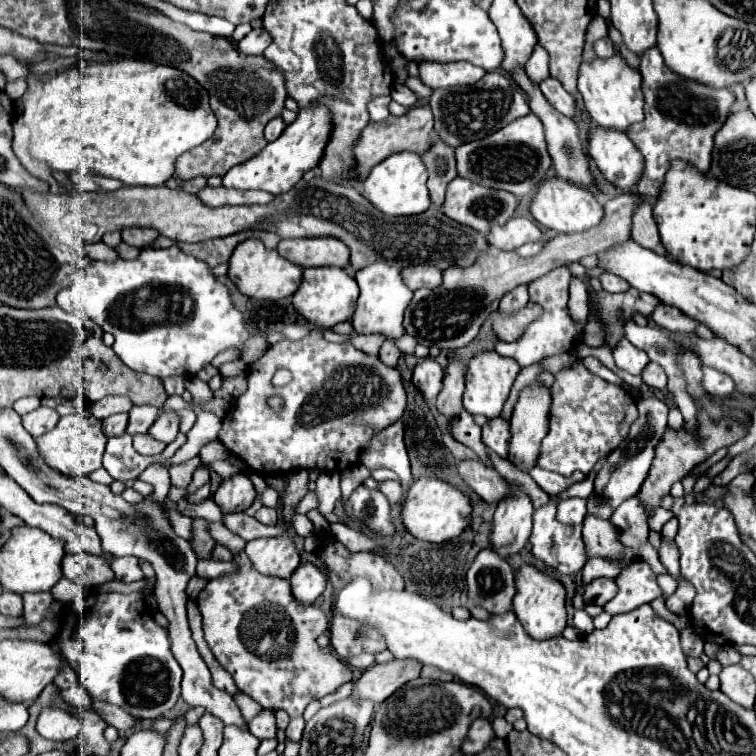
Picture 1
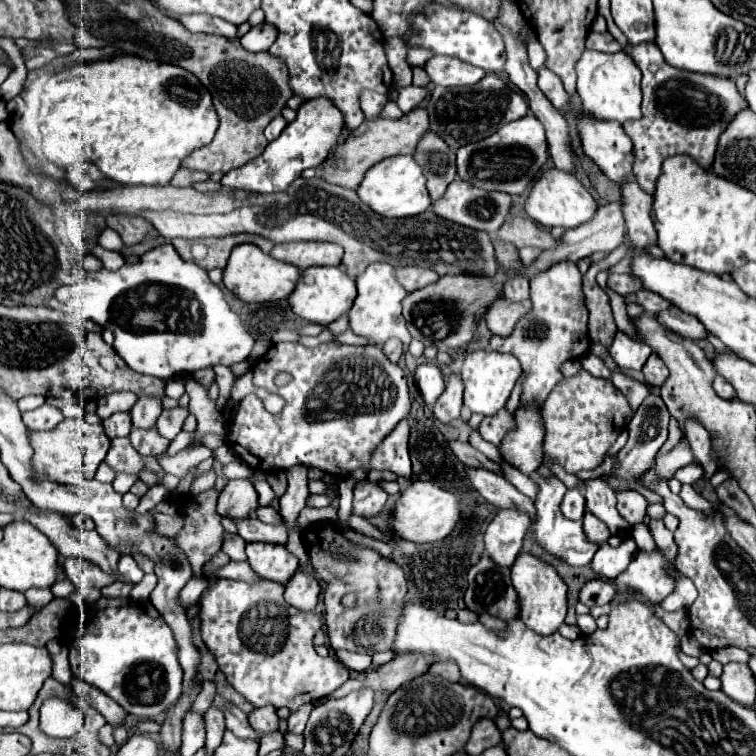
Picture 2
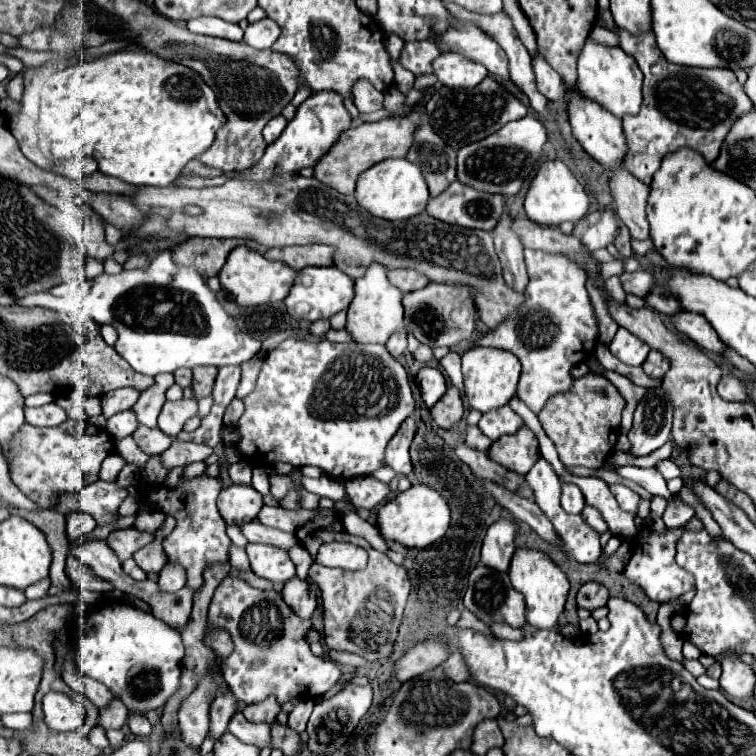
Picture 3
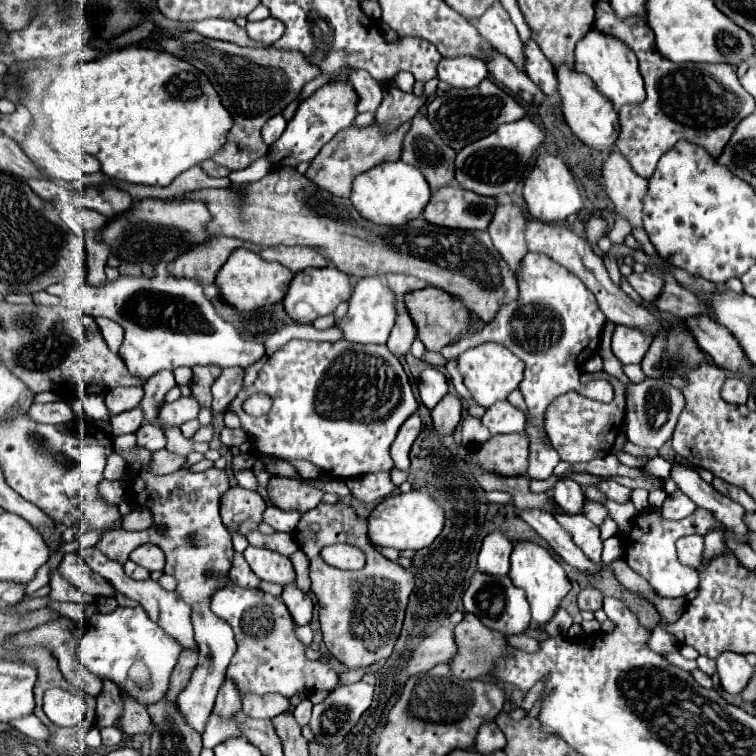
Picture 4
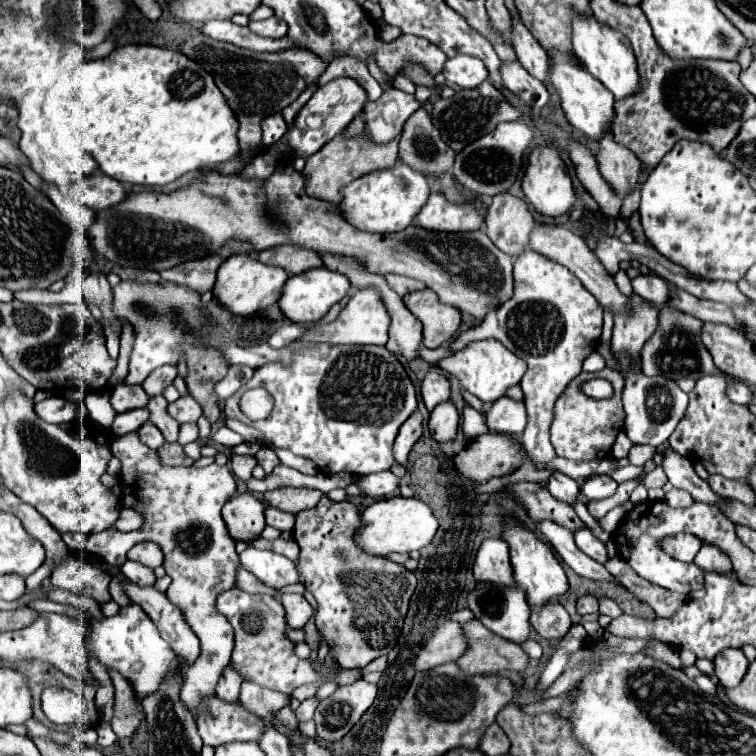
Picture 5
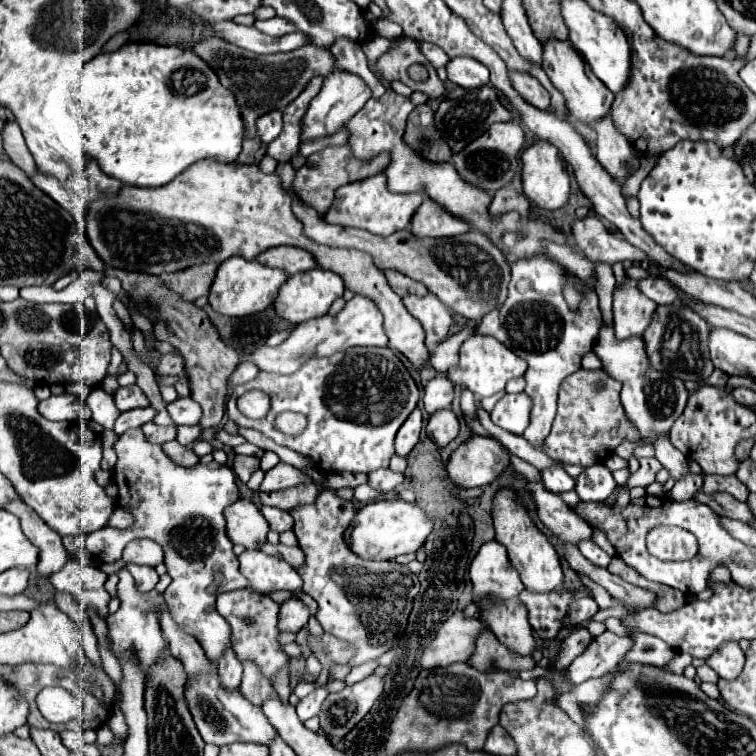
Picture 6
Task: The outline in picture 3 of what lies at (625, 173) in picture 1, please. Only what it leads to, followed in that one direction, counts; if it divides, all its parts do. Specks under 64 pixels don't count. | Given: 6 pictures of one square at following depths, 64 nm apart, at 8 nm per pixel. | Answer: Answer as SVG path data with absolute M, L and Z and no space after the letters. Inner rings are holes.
M572 88L570 92L570 100L566 104L568 110L568 120L572 126L572 134L574 138L582 144L582 148L600 164L604 164L608 170L620 168L624 162L624 154L626 154L626 138L622 132L622 120L612 116L612 112L604 112L600 108L600 104L592 104L592 100L584 100L584 96L580 96L580 92L576 92L576 88Z

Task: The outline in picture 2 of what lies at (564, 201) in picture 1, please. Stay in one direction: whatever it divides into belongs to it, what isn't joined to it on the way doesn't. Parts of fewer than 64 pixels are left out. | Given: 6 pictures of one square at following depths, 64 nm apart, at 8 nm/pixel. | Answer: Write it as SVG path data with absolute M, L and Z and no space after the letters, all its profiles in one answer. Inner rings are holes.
M548 168L542 172L540 180L530 190L530 196L526 200L526 214L530 220L538 222L540 226L552 228L552 226L566 226L566 228L576 228L584 222L588 222L596 212L596 202L590 196L590 192L582 186L582 182L564 170L558 168Z

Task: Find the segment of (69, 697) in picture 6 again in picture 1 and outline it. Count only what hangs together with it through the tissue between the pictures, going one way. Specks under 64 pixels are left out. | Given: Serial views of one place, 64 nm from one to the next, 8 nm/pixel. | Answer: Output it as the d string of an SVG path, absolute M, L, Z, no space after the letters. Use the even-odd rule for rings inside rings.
M46 706L38 718L38 732L48 740L70 740L80 732L80 718L56 706Z

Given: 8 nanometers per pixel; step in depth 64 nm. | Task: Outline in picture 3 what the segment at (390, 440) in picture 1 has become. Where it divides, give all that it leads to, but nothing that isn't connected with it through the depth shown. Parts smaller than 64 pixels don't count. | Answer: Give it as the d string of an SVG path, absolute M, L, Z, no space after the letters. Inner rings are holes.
M408 418L408 420L402 422L402 426L398 428L398 432L392 438L392 442L386 446L386 464L396 474L410 474L412 472L408 448L412 444L414 434L416 434L416 420Z

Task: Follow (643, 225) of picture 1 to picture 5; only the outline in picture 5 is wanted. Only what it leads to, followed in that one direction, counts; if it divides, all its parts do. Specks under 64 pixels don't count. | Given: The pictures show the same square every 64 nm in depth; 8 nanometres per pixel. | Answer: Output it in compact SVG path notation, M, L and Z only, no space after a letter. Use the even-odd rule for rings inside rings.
M608 134L602 142L598 142L600 150L596 154L598 166L602 176L612 184L612 188L624 198L626 192L630 192L638 180L640 174L640 160L634 156L632 150L628 150L622 144L616 144L612 140L612 134Z

